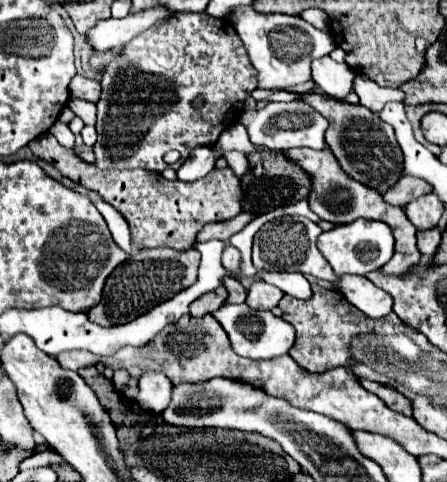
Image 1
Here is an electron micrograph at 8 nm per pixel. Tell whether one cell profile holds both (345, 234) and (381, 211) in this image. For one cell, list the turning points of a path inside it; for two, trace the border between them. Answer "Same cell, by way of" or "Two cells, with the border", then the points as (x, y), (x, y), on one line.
Two cells, with the border (336, 225), (352, 223), (360, 218), (386, 223), (393, 230), (395, 250), (393, 258), (389, 259), (389, 262), (385, 263), (381, 270)

